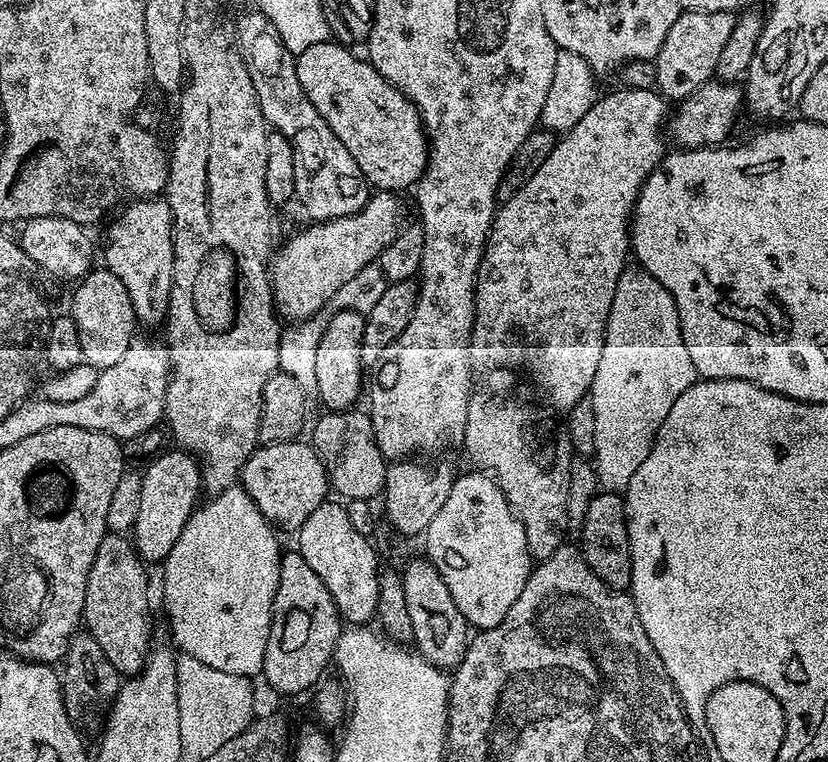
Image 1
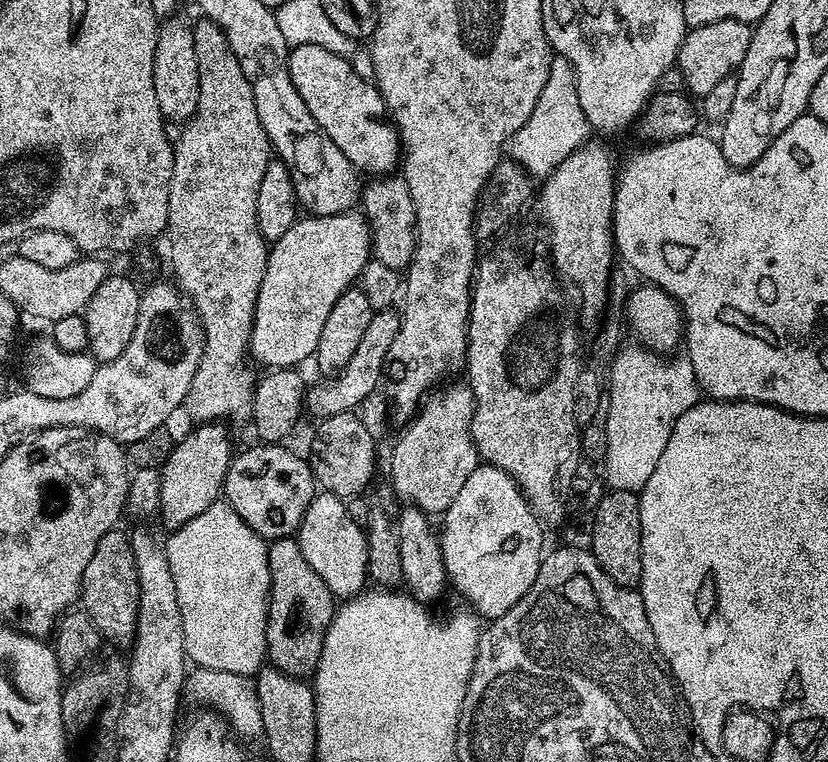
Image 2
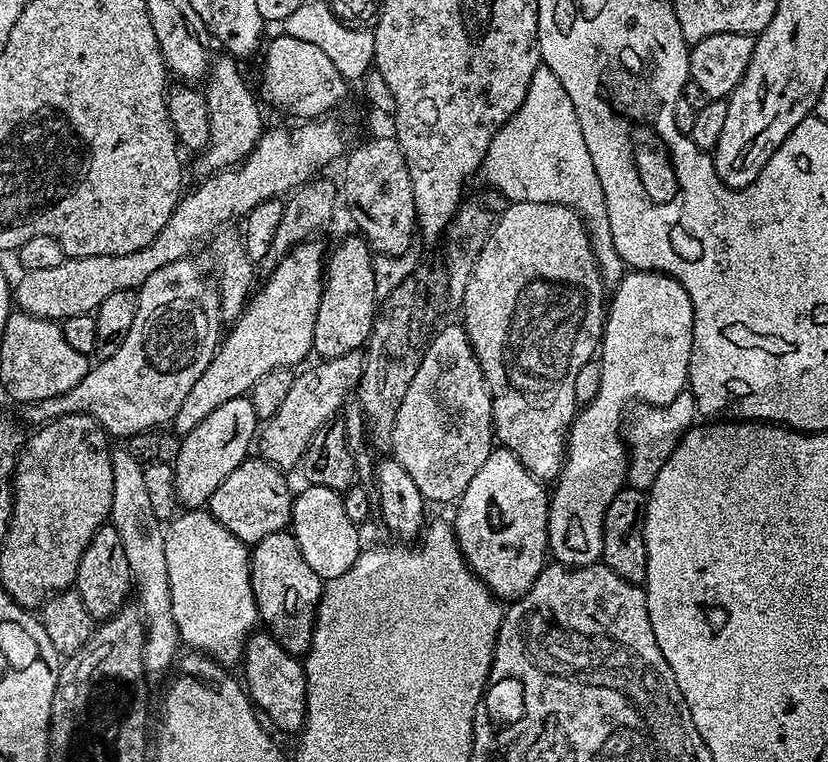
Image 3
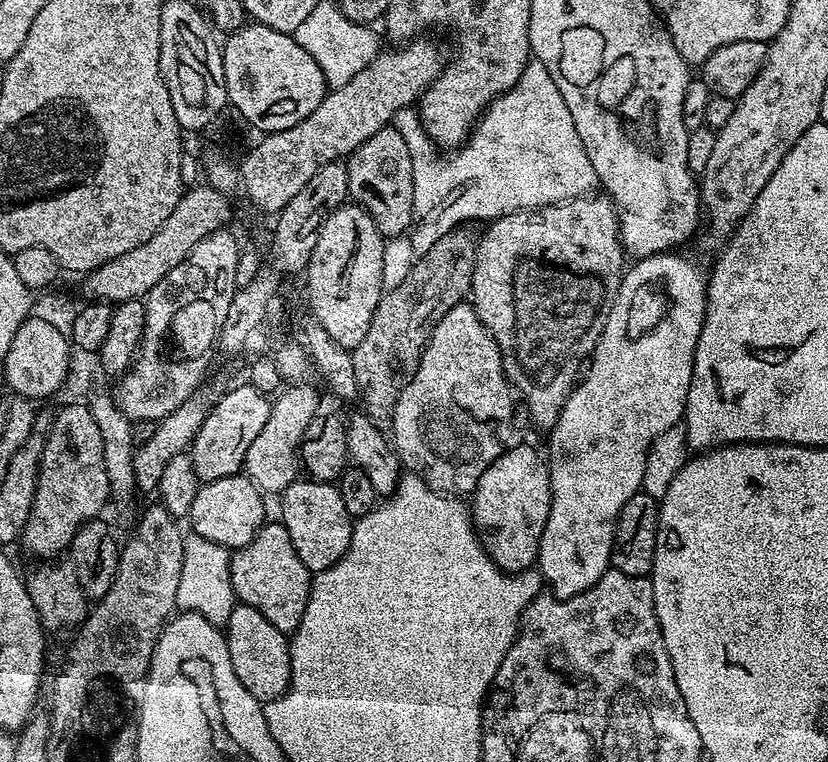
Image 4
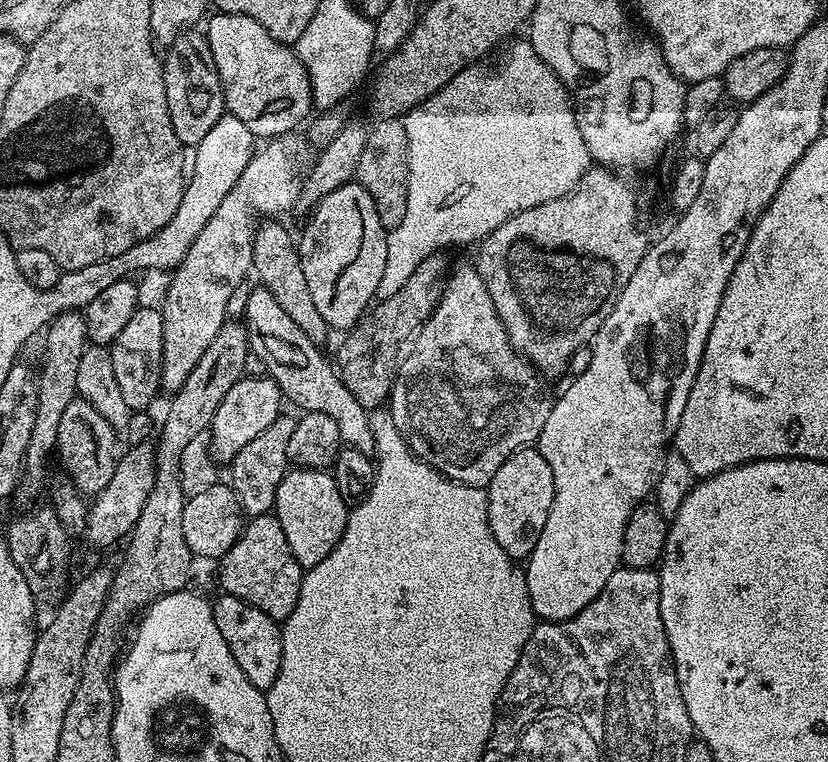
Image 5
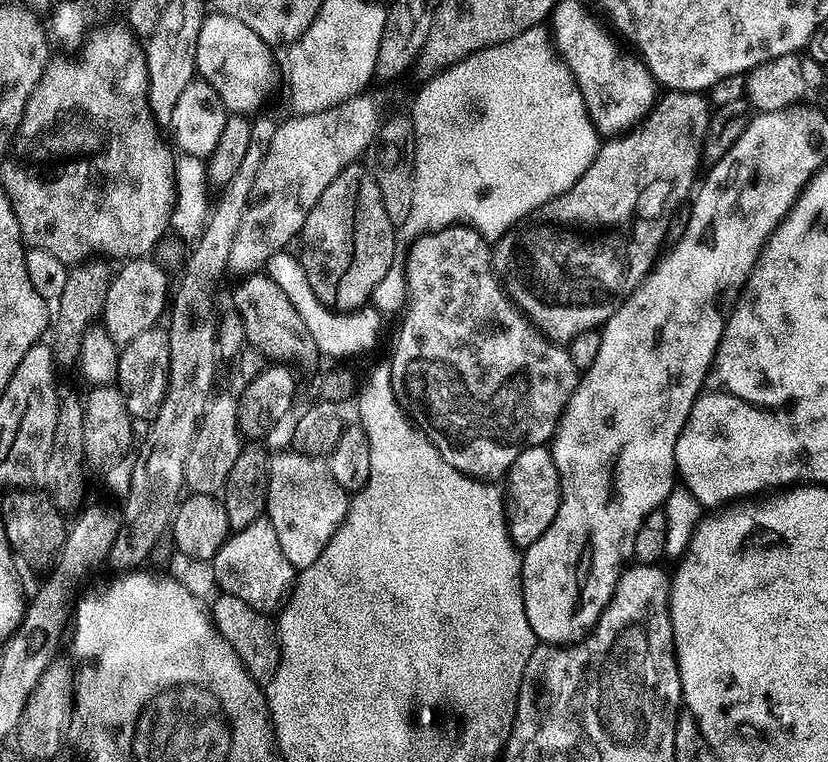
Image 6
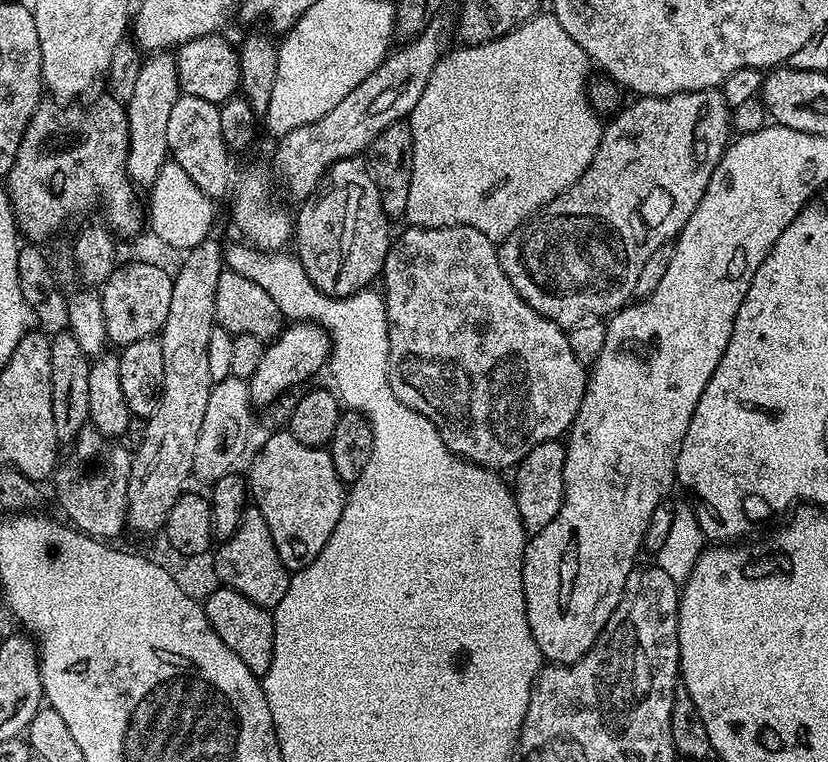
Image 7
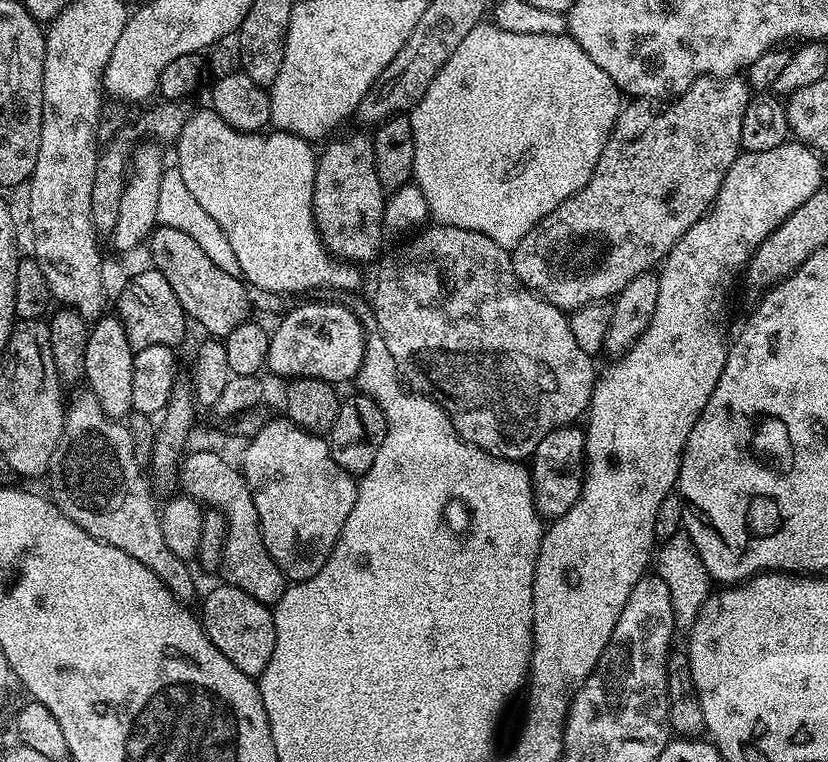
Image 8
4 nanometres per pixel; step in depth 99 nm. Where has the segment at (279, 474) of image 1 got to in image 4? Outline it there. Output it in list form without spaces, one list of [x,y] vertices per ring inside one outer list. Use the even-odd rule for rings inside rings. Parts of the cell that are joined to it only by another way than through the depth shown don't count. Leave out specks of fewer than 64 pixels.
[[[237,474],[201,483],[190,506],[187,519],[192,520],[191,531],[218,546],[235,550],[246,546],[266,522],[264,516],[265,493],[246,474]]]

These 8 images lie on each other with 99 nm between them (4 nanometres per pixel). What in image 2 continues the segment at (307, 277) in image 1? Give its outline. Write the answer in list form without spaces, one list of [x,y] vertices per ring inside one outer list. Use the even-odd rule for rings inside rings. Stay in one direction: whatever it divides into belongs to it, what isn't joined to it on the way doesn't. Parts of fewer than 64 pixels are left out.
[[[349,210],[333,216],[305,215],[290,225],[286,234],[269,247],[266,274],[262,274],[262,286],[258,290],[252,337],[248,343],[250,356],[268,370],[296,368],[304,359],[315,357],[318,338],[322,338],[322,326],[334,302],[361,279],[364,267],[372,256],[372,232],[368,229],[367,215]]]

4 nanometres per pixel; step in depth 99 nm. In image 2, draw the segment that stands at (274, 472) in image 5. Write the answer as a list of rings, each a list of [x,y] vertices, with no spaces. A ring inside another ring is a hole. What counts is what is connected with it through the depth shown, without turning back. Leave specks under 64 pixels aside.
[[[376,310],[370,318],[370,326],[366,326],[366,334],[362,334],[362,342],[358,342],[358,350],[346,362],[341,372],[336,373],[328,384],[311,385],[306,396],[306,408],[309,413],[313,412],[316,418],[342,414],[359,409],[359,404],[375,390],[381,387],[382,377],[386,372],[384,359],[393,344],[394,338],[400,333],[400,312],[396,310]],[[333,383],[333,384],[332,384]]]

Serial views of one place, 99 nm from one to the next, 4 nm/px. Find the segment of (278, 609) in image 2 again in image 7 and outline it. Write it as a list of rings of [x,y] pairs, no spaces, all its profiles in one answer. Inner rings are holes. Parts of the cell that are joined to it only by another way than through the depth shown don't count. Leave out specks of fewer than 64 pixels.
[[[255,506],[244,509],[244,517],[238,530],[219,547],[214,552],[219,583],[223,587],[238,590],[238,594],[250,598],[250,602],[258,606],[275,610],[288,589],[290,569],[284,565],[282,558],[278,558],[274,538],[270,538],[270,526],[266,526],[266,518],[262,518]]]

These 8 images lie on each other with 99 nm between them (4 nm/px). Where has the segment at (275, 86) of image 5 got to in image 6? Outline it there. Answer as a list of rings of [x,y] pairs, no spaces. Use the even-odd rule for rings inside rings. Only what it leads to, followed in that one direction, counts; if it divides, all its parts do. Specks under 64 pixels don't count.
[[[213,11],[200,22],[195,50],[199,79],[220,95],[229,113],[256,114],[261,111],[259,108],[276,84],[276,64],[272,61],[273,49],[262,42],[262,38],[258,38],[250,26],[238,22],[238,18]]]

